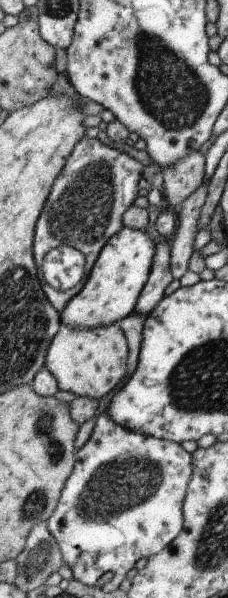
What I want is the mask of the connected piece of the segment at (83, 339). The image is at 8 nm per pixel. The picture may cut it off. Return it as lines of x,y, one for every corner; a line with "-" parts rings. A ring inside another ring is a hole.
114,323
96,328
69,328
60,324
44,357
44,368
53,374
59,391
100,401
118,386
127,368
125,361
128,353
125,336
118,325

